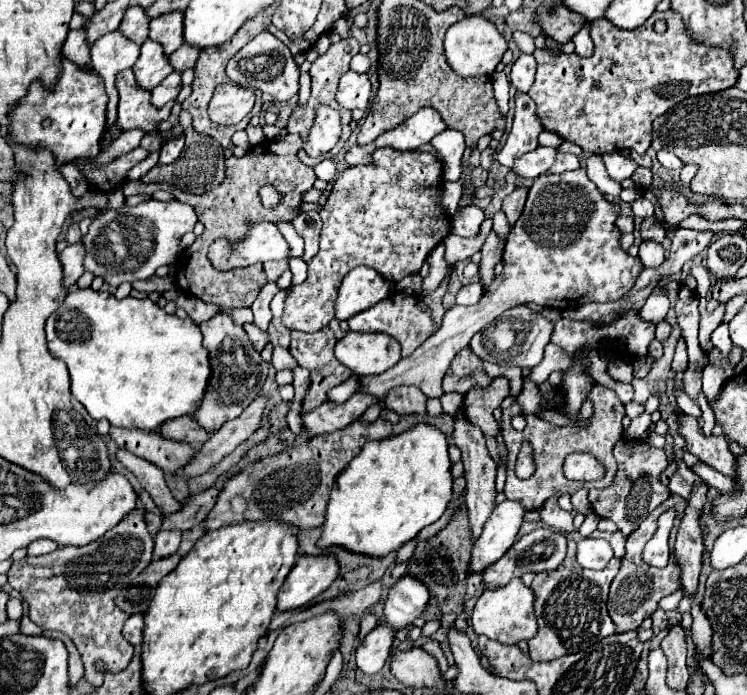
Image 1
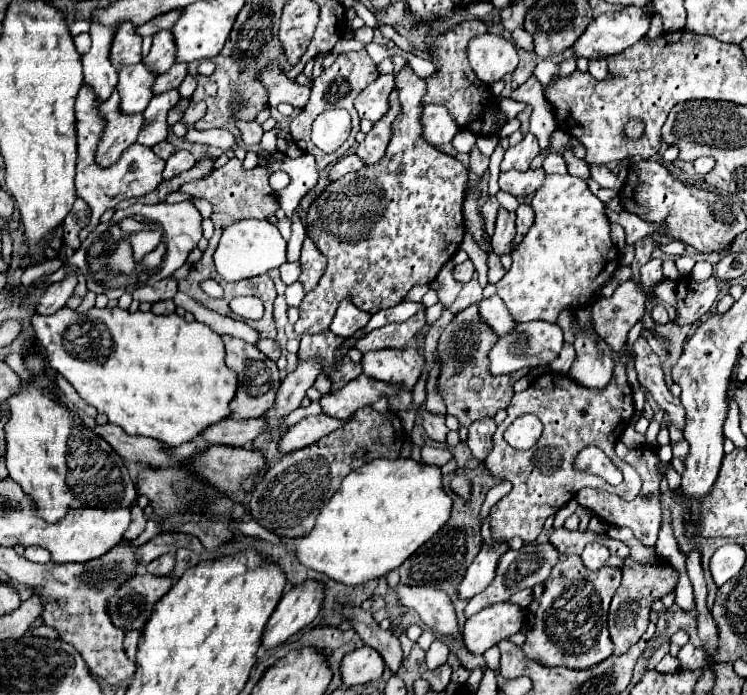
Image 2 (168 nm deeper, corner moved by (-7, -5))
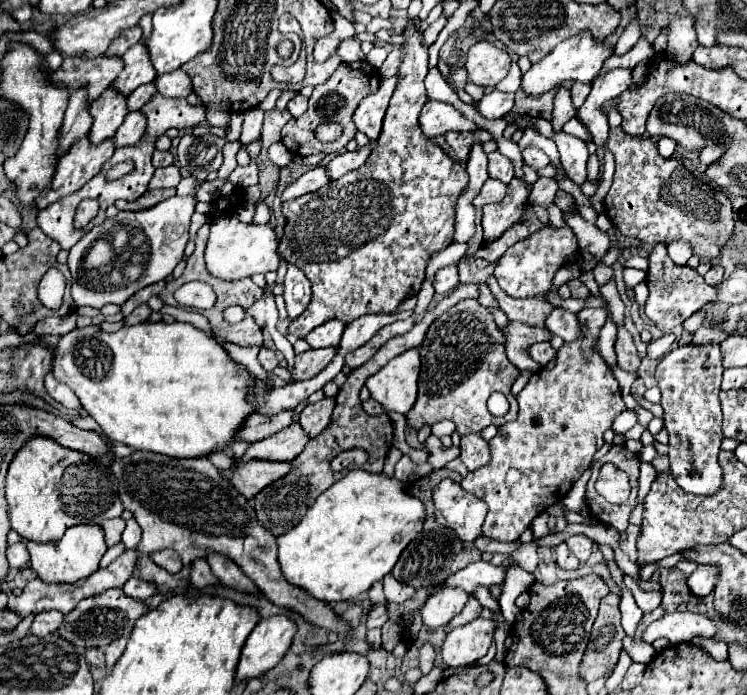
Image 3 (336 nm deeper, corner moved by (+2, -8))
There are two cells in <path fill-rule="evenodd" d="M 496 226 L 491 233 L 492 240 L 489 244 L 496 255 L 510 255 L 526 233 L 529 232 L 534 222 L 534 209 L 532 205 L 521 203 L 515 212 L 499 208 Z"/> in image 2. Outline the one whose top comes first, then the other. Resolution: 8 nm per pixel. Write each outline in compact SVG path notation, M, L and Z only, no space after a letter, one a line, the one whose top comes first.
M521 203L514 213L516 216L516 236L514 244L516 245L523 239L523 237L525 237L526 233L529 232L531 226L533 226L534 209L532 208L532 205Z
M499 208L497 214L496 226L491 233L492 240L489 244L496 255L510 255L515 246L516 236L515 213L509 212L505 208Z

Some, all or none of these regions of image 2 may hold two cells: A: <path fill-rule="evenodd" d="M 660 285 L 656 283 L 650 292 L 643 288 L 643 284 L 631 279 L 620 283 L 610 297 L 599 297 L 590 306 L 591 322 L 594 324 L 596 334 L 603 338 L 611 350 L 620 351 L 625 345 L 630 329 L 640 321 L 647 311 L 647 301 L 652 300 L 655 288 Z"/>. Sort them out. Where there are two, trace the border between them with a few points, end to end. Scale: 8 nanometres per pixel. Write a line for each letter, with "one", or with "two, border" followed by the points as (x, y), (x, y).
A: one

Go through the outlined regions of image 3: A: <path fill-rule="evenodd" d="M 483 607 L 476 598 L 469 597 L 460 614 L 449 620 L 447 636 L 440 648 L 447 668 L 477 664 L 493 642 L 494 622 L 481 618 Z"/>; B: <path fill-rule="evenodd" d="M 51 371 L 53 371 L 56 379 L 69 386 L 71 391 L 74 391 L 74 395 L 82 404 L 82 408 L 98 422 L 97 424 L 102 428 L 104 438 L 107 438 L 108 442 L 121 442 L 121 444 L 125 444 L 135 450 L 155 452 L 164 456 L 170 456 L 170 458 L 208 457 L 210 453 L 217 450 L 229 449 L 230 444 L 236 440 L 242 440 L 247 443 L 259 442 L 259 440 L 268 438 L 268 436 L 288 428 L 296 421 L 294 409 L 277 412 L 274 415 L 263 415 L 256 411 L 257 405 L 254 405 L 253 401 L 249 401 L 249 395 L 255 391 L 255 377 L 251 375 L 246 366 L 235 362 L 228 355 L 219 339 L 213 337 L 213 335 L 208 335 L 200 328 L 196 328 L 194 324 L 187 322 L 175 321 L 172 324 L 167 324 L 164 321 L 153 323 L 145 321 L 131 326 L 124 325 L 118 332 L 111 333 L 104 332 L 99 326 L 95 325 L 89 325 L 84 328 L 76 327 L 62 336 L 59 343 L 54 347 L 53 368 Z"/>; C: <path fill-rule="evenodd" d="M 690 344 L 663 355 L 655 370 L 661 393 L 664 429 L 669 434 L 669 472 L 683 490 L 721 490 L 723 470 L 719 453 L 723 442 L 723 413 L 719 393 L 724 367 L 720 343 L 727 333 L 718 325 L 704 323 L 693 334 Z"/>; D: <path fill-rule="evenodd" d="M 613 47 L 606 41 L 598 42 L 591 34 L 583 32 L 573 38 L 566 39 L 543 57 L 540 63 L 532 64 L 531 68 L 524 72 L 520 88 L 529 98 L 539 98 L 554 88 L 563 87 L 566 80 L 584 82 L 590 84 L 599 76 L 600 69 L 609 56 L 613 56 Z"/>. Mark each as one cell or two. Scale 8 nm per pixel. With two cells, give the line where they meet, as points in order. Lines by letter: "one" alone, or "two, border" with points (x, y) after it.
A: two, border (479, 617), (475, 617), (468, 623), (448, 630)
B: two, border (255, 411), (237, 431), (237, 439)
C: two, border (690, 343), (696, 345), (716, 343), (718, 345)
D: one

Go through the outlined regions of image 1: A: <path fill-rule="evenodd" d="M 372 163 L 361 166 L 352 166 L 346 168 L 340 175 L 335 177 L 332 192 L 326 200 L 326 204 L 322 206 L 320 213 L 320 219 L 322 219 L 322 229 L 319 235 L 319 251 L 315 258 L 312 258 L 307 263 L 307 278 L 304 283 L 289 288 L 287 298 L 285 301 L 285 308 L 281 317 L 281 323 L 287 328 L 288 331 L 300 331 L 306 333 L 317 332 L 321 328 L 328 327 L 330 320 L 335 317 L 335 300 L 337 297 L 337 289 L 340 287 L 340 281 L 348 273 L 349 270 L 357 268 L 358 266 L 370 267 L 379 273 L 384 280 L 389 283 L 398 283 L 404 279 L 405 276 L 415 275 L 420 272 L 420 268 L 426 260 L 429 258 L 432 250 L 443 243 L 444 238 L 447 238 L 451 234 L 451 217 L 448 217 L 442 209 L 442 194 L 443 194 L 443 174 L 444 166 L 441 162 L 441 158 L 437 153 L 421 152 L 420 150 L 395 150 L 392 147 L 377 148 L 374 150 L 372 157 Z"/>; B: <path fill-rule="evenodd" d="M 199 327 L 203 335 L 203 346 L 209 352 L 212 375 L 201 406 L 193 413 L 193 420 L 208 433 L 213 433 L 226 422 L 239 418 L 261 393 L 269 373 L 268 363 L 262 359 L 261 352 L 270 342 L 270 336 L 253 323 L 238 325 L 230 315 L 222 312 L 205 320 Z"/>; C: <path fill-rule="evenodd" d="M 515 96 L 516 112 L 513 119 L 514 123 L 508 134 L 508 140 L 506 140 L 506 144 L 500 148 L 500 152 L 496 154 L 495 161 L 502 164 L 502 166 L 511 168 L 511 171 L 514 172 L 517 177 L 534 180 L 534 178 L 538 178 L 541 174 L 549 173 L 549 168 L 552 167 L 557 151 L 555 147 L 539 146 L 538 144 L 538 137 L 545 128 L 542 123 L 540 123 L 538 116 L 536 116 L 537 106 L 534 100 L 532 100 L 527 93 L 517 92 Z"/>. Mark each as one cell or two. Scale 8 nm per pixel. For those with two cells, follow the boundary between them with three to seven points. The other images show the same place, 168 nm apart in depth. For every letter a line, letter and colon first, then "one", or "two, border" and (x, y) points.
A: one
B: two, border (243, 325), (242, 327), (247, 338), (260, 353)
C: two, border (538, 144), (534, 149), (520, 155), (511, 167)

